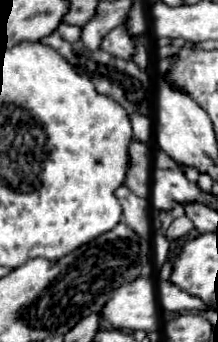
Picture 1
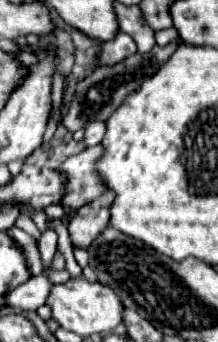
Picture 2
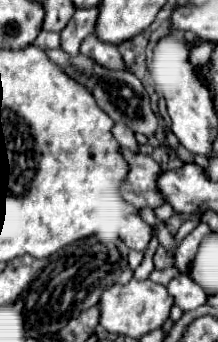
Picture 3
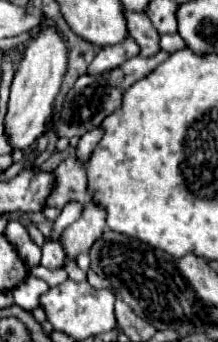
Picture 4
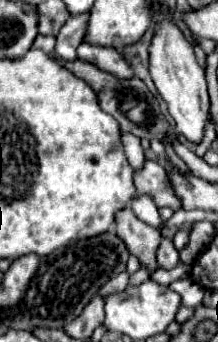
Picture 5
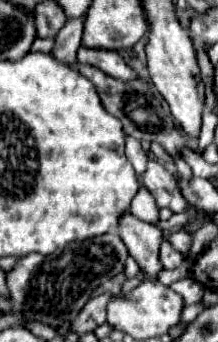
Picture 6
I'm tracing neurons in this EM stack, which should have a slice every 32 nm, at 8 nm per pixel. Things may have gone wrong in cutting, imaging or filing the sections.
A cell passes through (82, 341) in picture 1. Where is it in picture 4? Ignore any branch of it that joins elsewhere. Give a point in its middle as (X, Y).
(135, 328)

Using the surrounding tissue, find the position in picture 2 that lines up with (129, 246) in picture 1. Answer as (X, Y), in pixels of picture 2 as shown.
(104, 248)

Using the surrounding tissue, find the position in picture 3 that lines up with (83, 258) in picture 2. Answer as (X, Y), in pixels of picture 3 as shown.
(134, 258)

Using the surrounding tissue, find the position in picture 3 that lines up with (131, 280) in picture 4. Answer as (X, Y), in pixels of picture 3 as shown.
(86, 280)

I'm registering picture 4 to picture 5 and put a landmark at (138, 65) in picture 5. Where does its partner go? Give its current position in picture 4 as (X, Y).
(79, 65)

